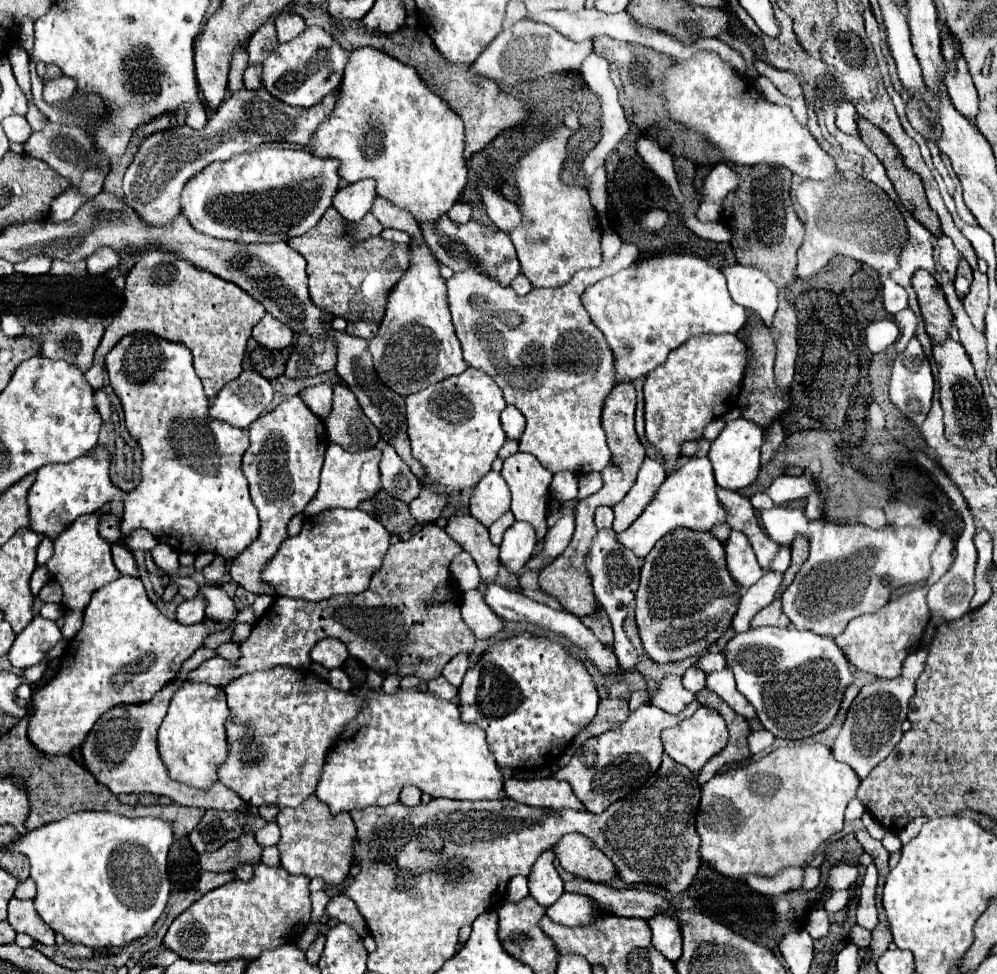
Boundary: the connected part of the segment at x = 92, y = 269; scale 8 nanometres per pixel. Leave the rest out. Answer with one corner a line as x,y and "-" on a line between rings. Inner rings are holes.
98,248
92,256
88,256
88,272
90,274
104,274
112,270
120,262
118,252
112,248

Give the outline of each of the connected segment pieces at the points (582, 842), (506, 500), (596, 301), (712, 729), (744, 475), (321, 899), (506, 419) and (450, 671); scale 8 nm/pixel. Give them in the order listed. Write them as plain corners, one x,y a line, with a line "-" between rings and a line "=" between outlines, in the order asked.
566,834
556,846
554,852
562,868
578,878
608,884
618,876
612,860
596,848
596,844
582,834
=
490,470
486,478
478,482
470,498
470,514
484,526
494,524
502,514
510,510
510,490
500,472
=
698,256
638,260
618,274
588,286
582,304
614,354
618,382
646,376
692,336
706,332
736,334
746,324
746,308
732,300
722,272
710,268
=
700,706
690,718
682,720
678,726
664,730
662,742
664,742
664,752
672,760
676,760
678,764
684,764
686,768
690,768
690,772
698,774
702,766
728,744
728,730
726,730
724,718
716,710
708,706
=
738,418
724,426
724,430
712,442
710,452
708,452
708,460
712,462
712,468
714,468
714,478
722,488
740,490
740,488
750,486
756,480
758,470
760,470
762,436
764,436
762,426
758,426
746,418
=
324,890
312,892
312,922
318,922
324,916
324,908
328,904
330,896
=
506,406
500,414
500,420
502,420
502,428
504,428
506,436
518,440
518,436
522,434
522,428
526,426
526,418
518,412
518,408
=
458,654
454,660
450,660
450,662
446,664
442,676
444,676
450,684
454,684
454,686
458,688
458,686
462,684
462,678
464,678
466,670
468,670
468,656
466,656
466,654

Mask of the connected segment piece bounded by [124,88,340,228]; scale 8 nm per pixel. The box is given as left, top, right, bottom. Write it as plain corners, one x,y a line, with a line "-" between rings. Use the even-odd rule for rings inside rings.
264,88
258,92
240,90
240,92
232,94
228,100
224,100
216,108
216,112
210,114
210,120
208,120
206,128
202,128
202,130
194,130
184,124
184,126
162,130
162,132
154,132
140,142
138,152
124,174
124,202
140,216
140,222
146,228
164,228
166,224
172,224
180,216
180,194
182,194
184,184
194,174
198,174
202,168
206,168
208,164
212,164
216,160
228,160
234,154
242,154
260,144
266,144
266,142
290,142
290,144
306,146
312,140
312,134
316,132
316,128
334,112
338,96
340,96
340,92
336,90
312,108
294,108
294,106
282,104
282,100
270,96

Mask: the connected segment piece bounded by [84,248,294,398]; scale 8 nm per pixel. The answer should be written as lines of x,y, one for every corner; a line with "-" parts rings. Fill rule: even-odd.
152,248
150,252
144,252
136,266
128,272
124,306
106,328
104,338
96,350
94,366
84,376
94,390
100,390
104,386
102,372
106,354
118,344
122,336
148,330
168,338
170,342
180,342
192,352
196,374
204,384
206,396
212,398
230,380
240,376
250,334
260,346
270,348
270,351
279,351
292,345
294,334
290,328
286,328
286,324
276,320
272,314
264,314
264,306
236,284
226,282
212,272
200,270
192,262
182,260
172,252

